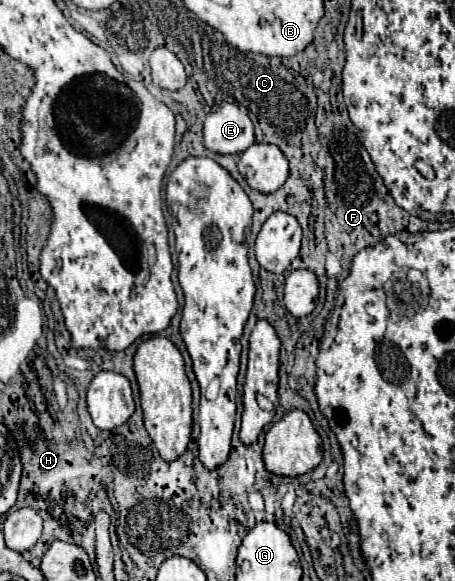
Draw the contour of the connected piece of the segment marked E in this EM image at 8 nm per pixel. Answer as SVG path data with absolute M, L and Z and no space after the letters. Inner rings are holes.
M222 102L204 120L204 146L216 154L240 154L254 144L254 126L236 104Z

